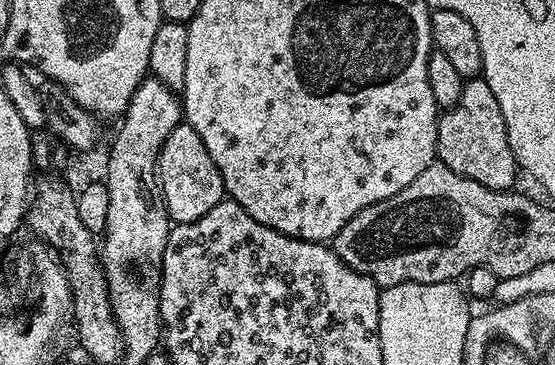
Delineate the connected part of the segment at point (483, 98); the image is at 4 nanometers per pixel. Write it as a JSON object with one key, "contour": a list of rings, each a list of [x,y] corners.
{"contour":[[[469,78],[461,91],[459,102],[444,109],[437,121],[437,160],[455,174],[471,178],[491,190],[510,191],[519,177],[517,159],[507,138],[507,126],[503,122],[503,110],[491,94],[484,78]]]}

